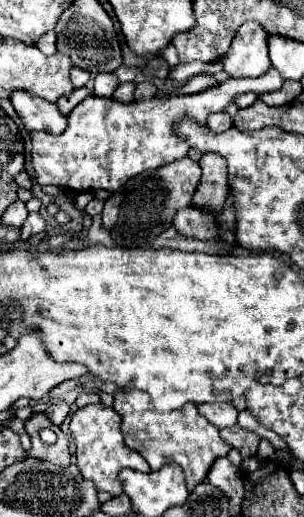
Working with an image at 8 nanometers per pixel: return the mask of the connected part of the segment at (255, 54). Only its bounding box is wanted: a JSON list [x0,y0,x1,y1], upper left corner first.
[222,21,272,77]

